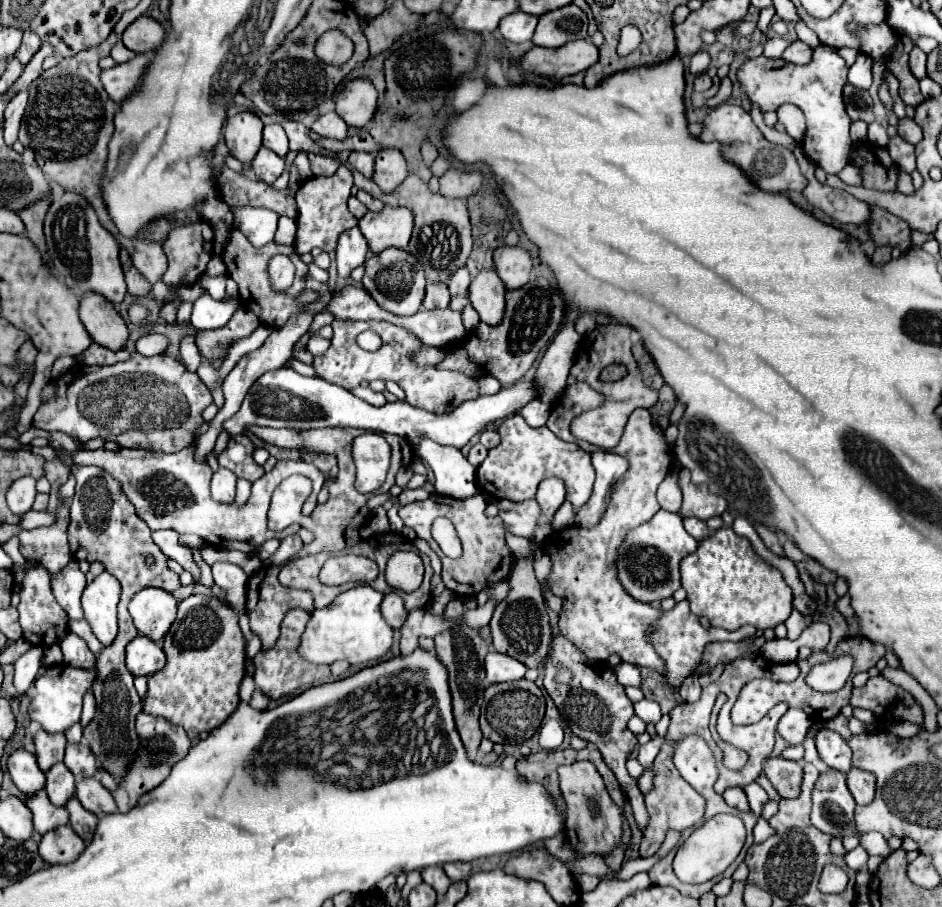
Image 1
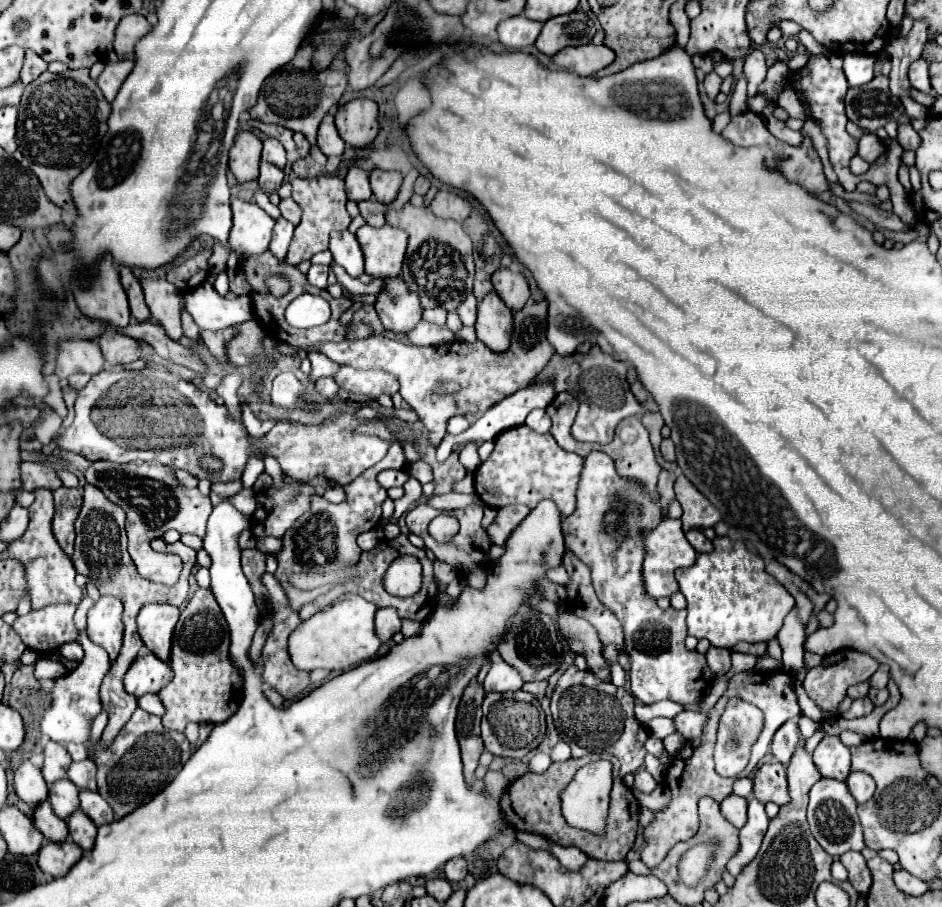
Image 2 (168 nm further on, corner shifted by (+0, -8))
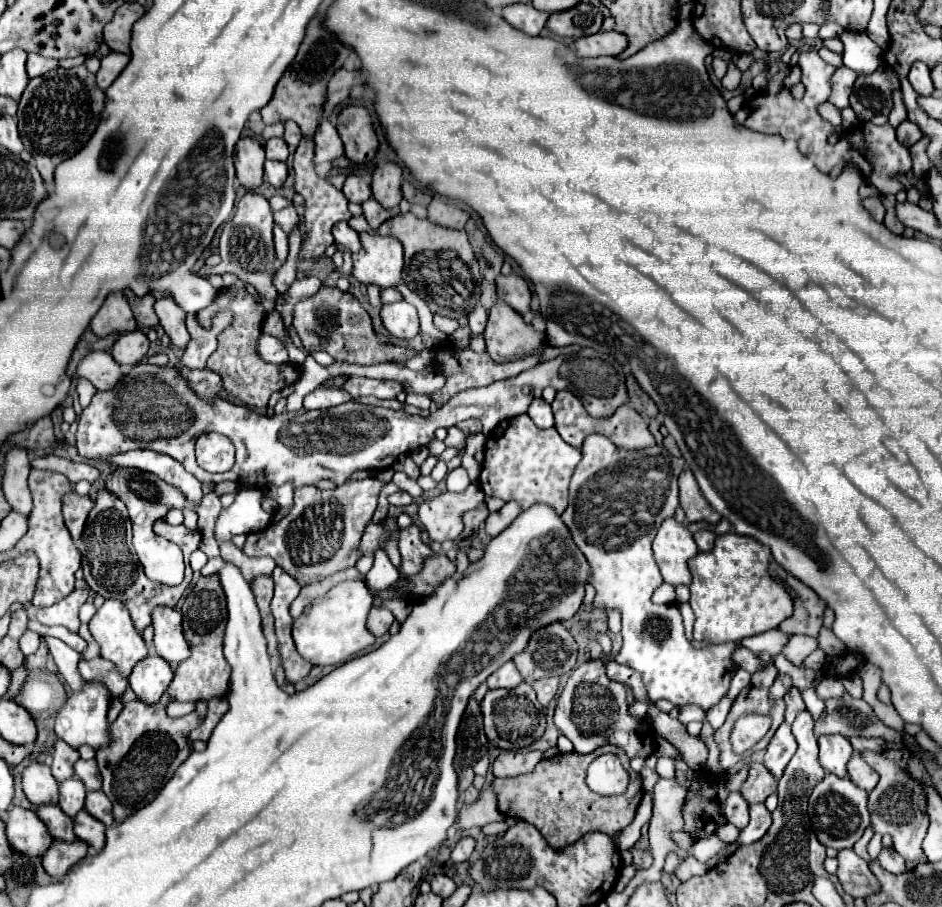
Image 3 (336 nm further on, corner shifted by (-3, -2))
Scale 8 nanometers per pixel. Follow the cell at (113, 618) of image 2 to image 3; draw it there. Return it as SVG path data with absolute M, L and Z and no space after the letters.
M117 598L105 600L105 604L91 618L89 630L91 630L93 638L97 640L97 644L101 646L101 656L105 660L111 660L119 668L119 672L123 676L129 676L131 670L133 670L133 666L147 656L147 646L145 646L141 634L135 630L133 622L131 622L131 616L127 614L127 608Z

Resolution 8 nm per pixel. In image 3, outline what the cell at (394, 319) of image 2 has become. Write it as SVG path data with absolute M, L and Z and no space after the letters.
M401 300L381 308L381 320L387 332L399 340L409 340L419 334L419 316L415 306Z

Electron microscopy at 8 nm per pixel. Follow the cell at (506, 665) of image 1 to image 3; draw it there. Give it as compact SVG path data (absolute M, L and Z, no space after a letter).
M505 662L499 670L495 670L495 674L491 674L487 678L489 688L515 688L521 682L523 682L523 678L513 662Z

